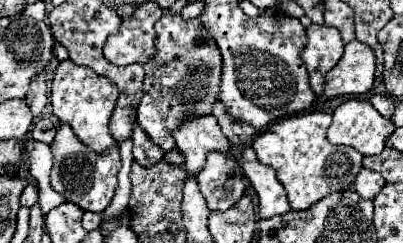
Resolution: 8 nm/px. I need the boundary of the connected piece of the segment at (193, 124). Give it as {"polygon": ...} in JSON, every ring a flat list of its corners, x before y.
{"polygon":[[213,115,181,123,181,127,173,133,173,137,177,149,185,157,183,169,187,171,187,175,197,175,205,167,207,153,231,151,231,143,221,133,221,127]]}

